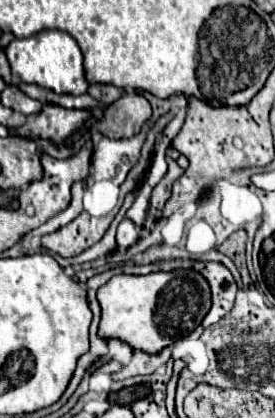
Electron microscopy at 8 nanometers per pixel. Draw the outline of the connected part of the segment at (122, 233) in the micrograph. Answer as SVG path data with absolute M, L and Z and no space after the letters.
M125 217L125 219L119 223L119 227L117 227L117 245L127 249L127 247L135 245L137 239L139 239L139 233L137 233L135 223L131 223L131 219Z

